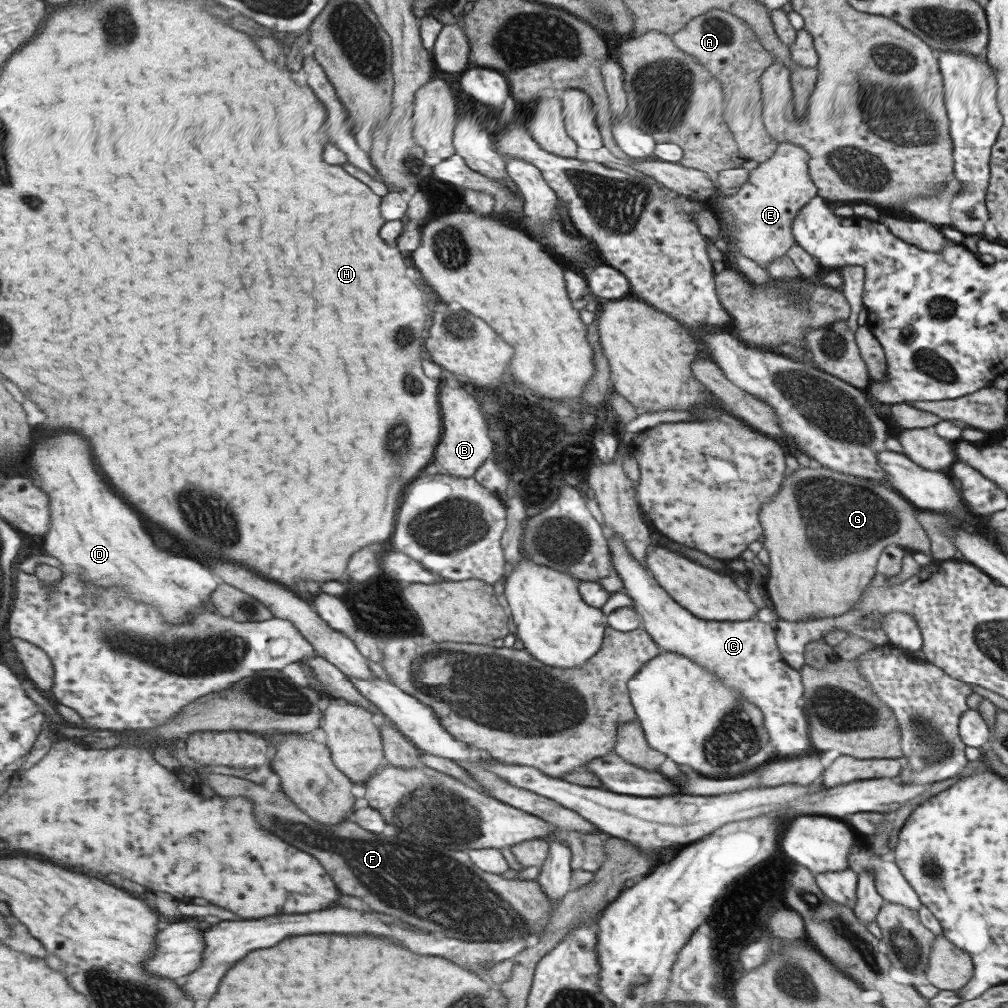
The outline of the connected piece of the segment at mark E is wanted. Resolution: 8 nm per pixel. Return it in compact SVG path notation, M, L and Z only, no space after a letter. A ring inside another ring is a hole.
M780 142L775 154L768 156L767 160L761 161L755 169L749 170L748 178L741 184L739 190L734 195L724 197L722 200L721 208L725 209L733 220L733 228L731 228L731 222L726 228L733 229L737 251L759 267L766 265L767 268L775 259L786 256L787 249L795 243L792 232L795 215L800 214L803 207L807 206L807 203L818 194L818 189L810 179L810 172L806 166L808 158L809 155L803 148L793 143Z

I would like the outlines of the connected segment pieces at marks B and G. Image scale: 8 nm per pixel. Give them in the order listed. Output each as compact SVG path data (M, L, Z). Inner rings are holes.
M441 383L440 387L443 388L443 428L447 428L447 432L443 432L443 444L439 444L439 452L435 452L435 462L453 476L471 477L486 462L493 442L487 436L485 420L475 400L461 388L449 388Z
M801 468L787 474L785 482L787 484L775 494L775 498L769 504L763 504L759 510L763 546L769 554L769 568L764 577L765 598L771 602L777 620L803 622L813 618L833 618L849 611L873 581L877 558L888 544L897 544L911 552L921 552L930 558L930 562L935 562L929 552L930 540L916 521L917 507L893 488L829 468Z

